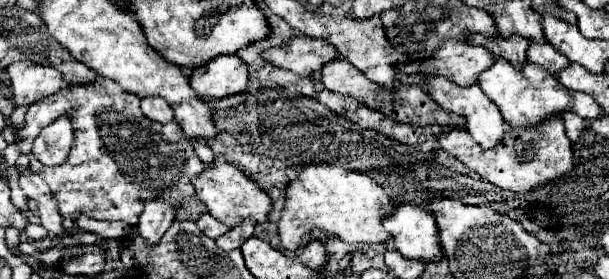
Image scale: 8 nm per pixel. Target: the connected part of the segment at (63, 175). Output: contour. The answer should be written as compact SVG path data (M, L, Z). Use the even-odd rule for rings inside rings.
M100 77L98 81L90 85L70 85L64 87L64 91L58 91L56 95L50 95L32 103L26 113L26 125L16 133L16 145L20 153L32 155L30 147L36 139L38 131L42 131L48 123L52 123L58 117L68 117L74 127L74 143L68 153L66 163L46 167L38 159L30 159L30 169L38 173L48 187L52 189L62 217L78 219L80 215L86 215L90 219L102 219L102 221L126 221L130 225L138 223L142 203L152 199L172 199L174 207L182 207L194 199L194 187L192 179L198 175L200 169L204 169L204 163L198 159L192 143L184 137L182 129L170 121L170 123L154 123L140 111L140 97L122 91L116 81Z

